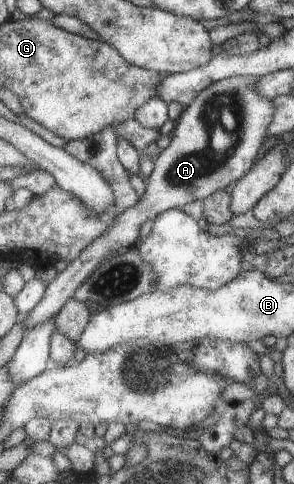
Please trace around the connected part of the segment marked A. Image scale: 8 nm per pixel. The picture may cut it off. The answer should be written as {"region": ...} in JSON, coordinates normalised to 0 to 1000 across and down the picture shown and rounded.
{"region":[[[871,157],[752,161],[619,223],[578,273],[575,298],[520,331],[524,343],[490,378],[490,399],[469,407],[466,419],[405,438],[340,488],[296,504],[255,537],[241,537],[211,562],[156,587],[146,614],[71,665],[82,684],[184,655],[245,616],[272,585],[337,552],[344,537],[456,508],[473,496],[476,465],[490,457],[517,455],[565,432],[612,430],[663,411],[687,413],[714,399],[755,393],[786,374],[813,372],[857,347],[888,287],[901,283],[901,267],[912,267],[908,258],[932,238],[915,202],[871,186],[867,169]]]}

